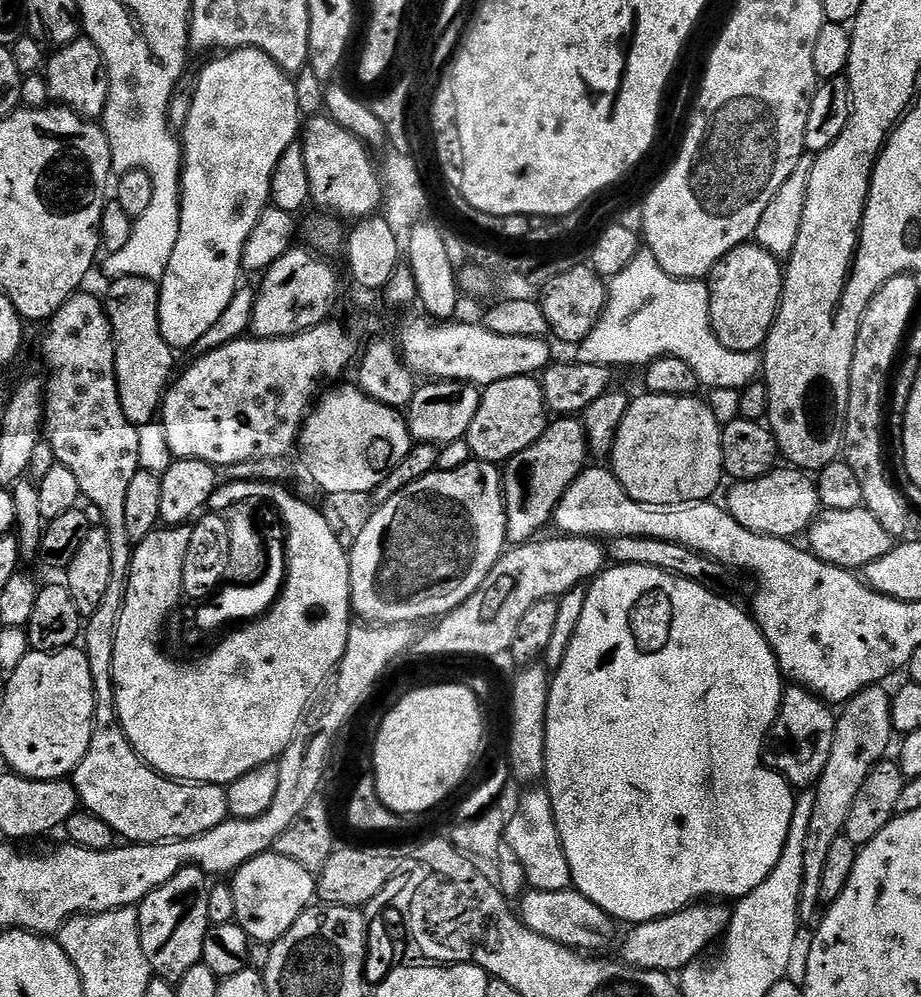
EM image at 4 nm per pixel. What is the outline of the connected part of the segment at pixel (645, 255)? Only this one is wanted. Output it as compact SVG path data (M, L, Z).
M642 250L622 270L622 274L611 277L606 284L608 290L608 301L604 307L604 313L600 316L598 326L590 330L590 334L580 346L579 363L601 364L603 367L616 370L620 368L636 368L647 366L652 361L663 356L682 358L687 362L698 380L707 389L736 389L742 390L746 385L753 383L761 373L762 360L755 352L736 352L722 346L712 329L710 318L710 302L708 294L709 285L703 279L681 280L674 279L654 258L654 254Z

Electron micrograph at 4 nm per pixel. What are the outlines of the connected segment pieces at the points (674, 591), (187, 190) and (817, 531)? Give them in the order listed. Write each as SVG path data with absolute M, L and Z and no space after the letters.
M633 564L608 566L591 581L587 594L586 606L582 610L578 630L566 650L566 658L550 680L543 774L575 891L606 910L616 922L657 920L681 912L689 904L705 898L723 898L732 902L750 894L750 890L757 888L774 866L785 859L784 847L788 844L792 819L796 816L792 785L779 771L772 769L771 772L760 761L764 735L773 731L780 712L780 696L786 687L776 655L745 609L743 612L724 600L728 598L723 595L706 590L686 578L666 574L663 570Z
M238 48L229 51L221 60L205 66L196 76L196 93L194 102L190 106L190 118L182 129L182 147L184 149L184 169L180 171L180 229L178 230L178 242L174 242L174 254L170 254L170 266L166 266L164 275L159 281L160 286L160 329L162 338L173 350L180 348L195 349L199 339L202 338L210 326L221 318L222 312L234 298L238 285L241 283L242 261L244 259L244 247L250 238L250 234L258 226L264 212L269 211L272 199L272 175L278 166L278 158L290 145L297 143L298 133L302 128L302 113L296 101L296 86L293 77L284 72L273 62L268 55L257 48Z
M863 506L854 510L824 510L812 521L806 533L807 547L812 555L822 562L839 568L862 570L870 562L878 562L894 547L894 537L886 534L886 529Z

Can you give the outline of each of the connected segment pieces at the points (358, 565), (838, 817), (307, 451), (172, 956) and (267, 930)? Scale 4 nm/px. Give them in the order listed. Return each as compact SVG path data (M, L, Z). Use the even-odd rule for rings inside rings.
M475 458L467 460L462 466L458 466L454 470L434 471L430 474L426 474L422 478L418 478L418 482L410 482L410 486L406 486L402 490L398 490L398 494L394 494L390 498L386 498L386 502L381 504L376 504L373 507L372 517L365 522L364 525L360 528L360 533L356 536L356 541L353 544L350 544L350 547L347 549L348 553L348 565L350 566L350 590L352 591L352 610L357 617L360 616L364 620L373 620L373 625L384 626L380 624L412 624L415 620L428 620L431 621L433 618L439 618L446 615L447 612L453 612L456 607L462 602L466 602L466 598L470 598L470 594L474 594L482 586L482 582L486 578L486 574L490 574L490 570L496 565L501 556L504 555L506 551L506 545L508 544L508 531L506 530L506 506L504 505L504 478L501 472L501 469L495 464L487 464L484 460L477 460Z
M884 686L863 688L843 705L836 717L834 750L830 750L830 762L826 762L826 770L822 770L822 778L811 793L812 813L808 816L808 829L804 832L804 849L798 852L798 859L802 862L801 921L817 919L816 906L822 902L822 870L826 870L830 846L834 838L842 835L846 818L850 818L850 806L854 806L854 797L858 795L862 782L866 782L866 774L870 774L870 770L874 770L874 766L889 755L892 736L892 696Z
M342 386L319 397L318 403L308 414L304 427L300 429L298 453L304 459L304 468L312 475L312 480L324 492L333 492L336 496L360 496L363 492L375 493L377 486L386 482L386 478L406 458L406 454L414 446L412 436L408 432L405 417L395 408L387 408L385 404L374 402L361 389Z
M183 868L170 878L158 890L154 890L145 900L138 905L138 926L140 927L140 941L142 942L142 954L146 954L146 962L150 962L153 973L163 980L178 981L186 970L194 970L194 966L204 959L202 946L206 942L206 934L209 930L208 911L208 890L210 880L206 873L200 868Z
M275 850L264 852L258 858L246 862L231 877L234 894L235 923L246 930L249 941L256 940L263 946L271 946L281 940L298 922L298 918L308 908L313 907L316 895L317 877L304 865L281 856Z

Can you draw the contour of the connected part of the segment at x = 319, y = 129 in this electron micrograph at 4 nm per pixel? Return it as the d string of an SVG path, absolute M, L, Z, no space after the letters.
M317 114L302 128L302 147L306 158L306 178L310 178L310 200L320 210L337 217L349 216L355 222L373 215L382 203L382 176L372 165L369 149L350 130L338 126L324 114Z

